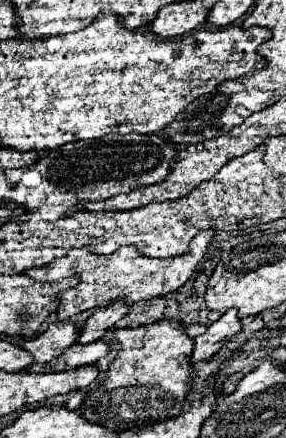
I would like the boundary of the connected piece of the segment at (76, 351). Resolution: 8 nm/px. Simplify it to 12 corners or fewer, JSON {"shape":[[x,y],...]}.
{"shape":[[102,340],[74,344],[54,358],[54,372],[64,372],[106,356]]}

